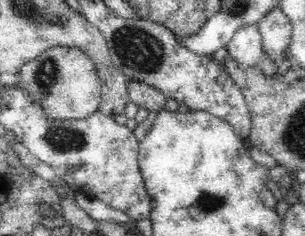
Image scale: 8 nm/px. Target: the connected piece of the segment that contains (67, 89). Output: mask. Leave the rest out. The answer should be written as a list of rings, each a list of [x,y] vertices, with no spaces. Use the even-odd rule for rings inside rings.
[[[56,44],[42,55],[24,63],[18,73],[30,96],[40,99],[41,107],[53,119],[86,119],[96,112],[101,101],[101,81],[93,60],[81,48]]]

